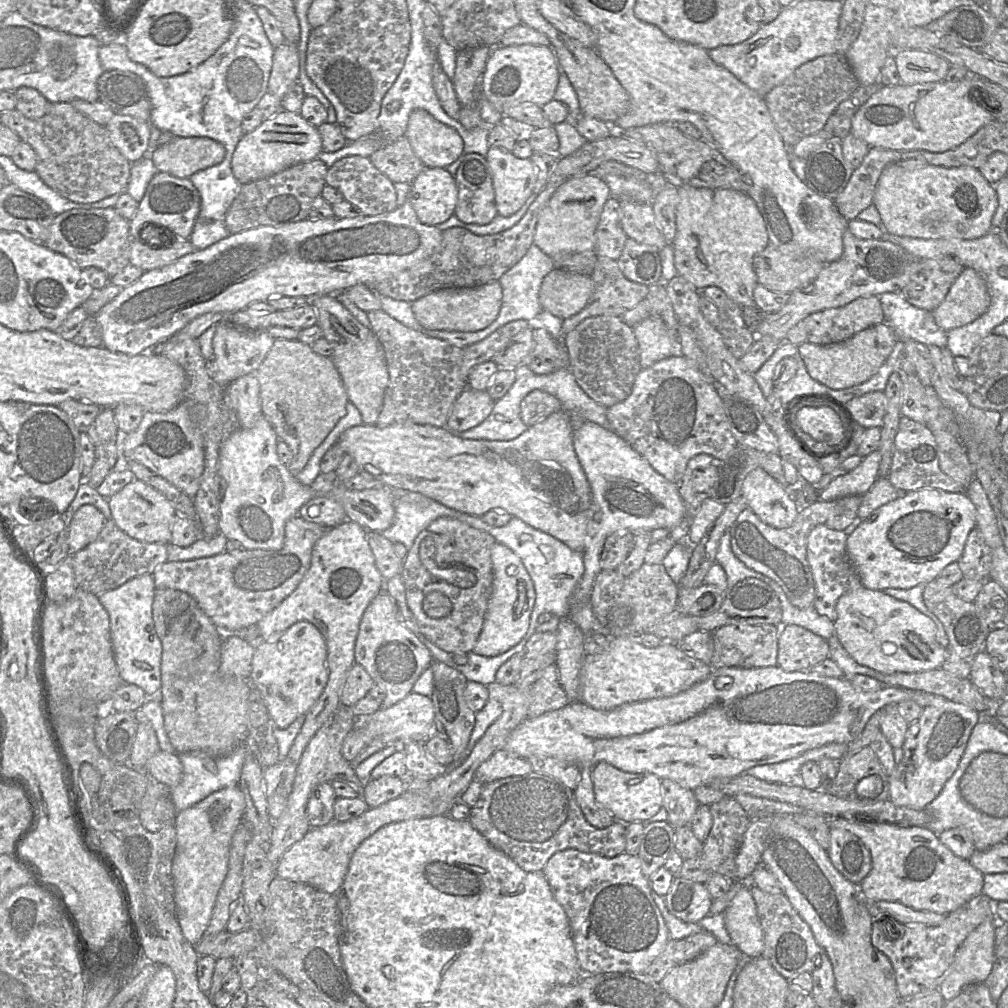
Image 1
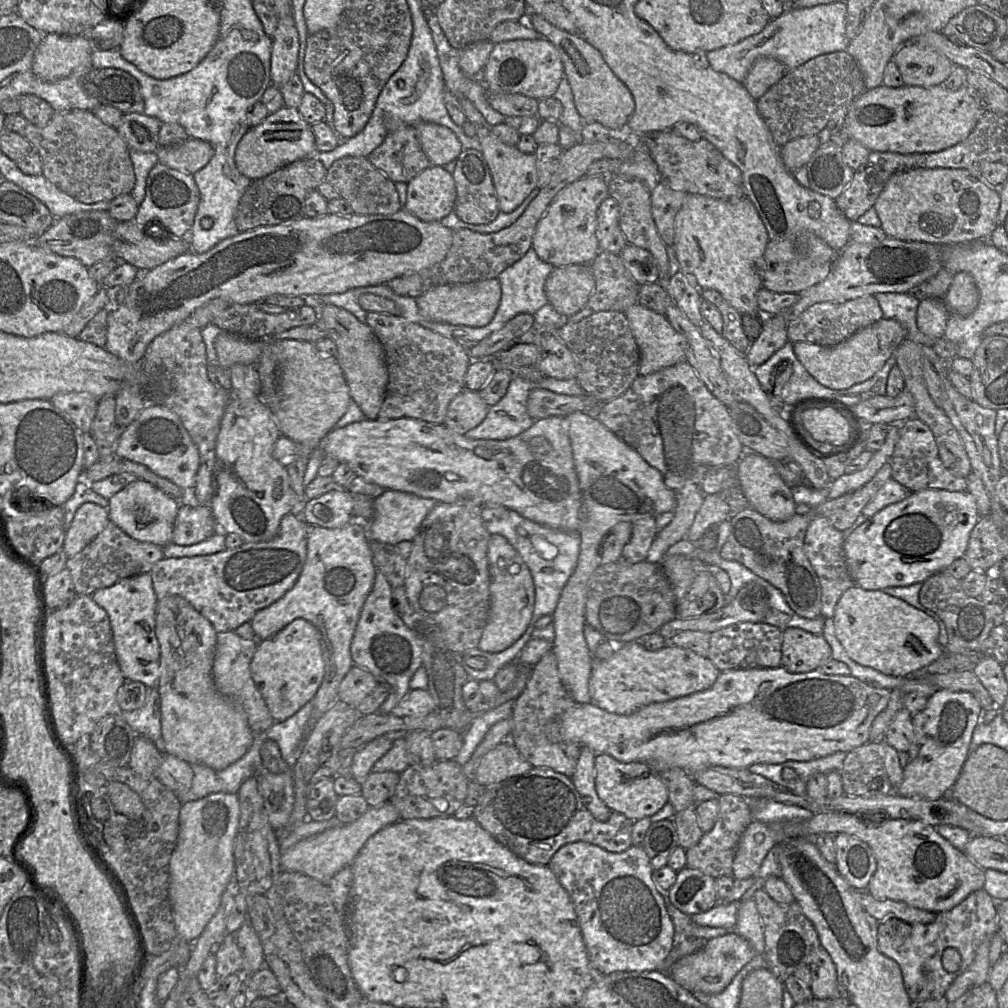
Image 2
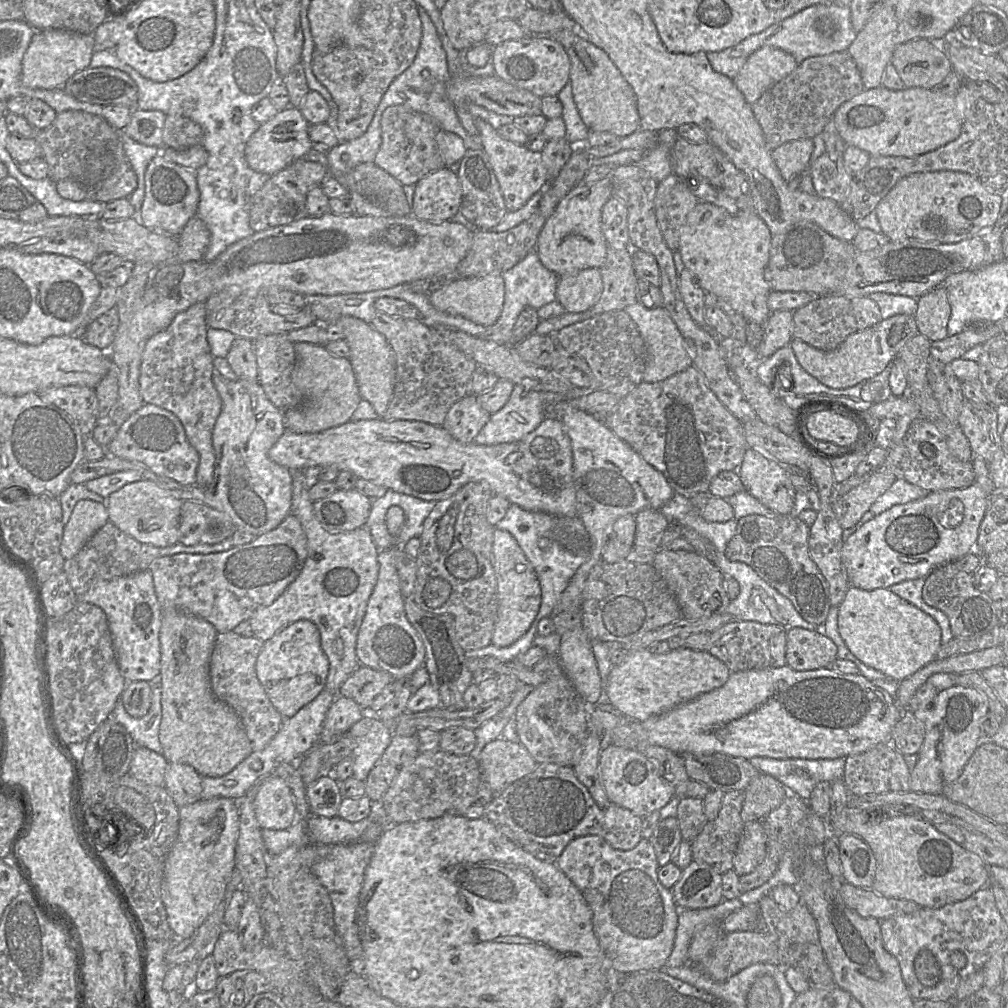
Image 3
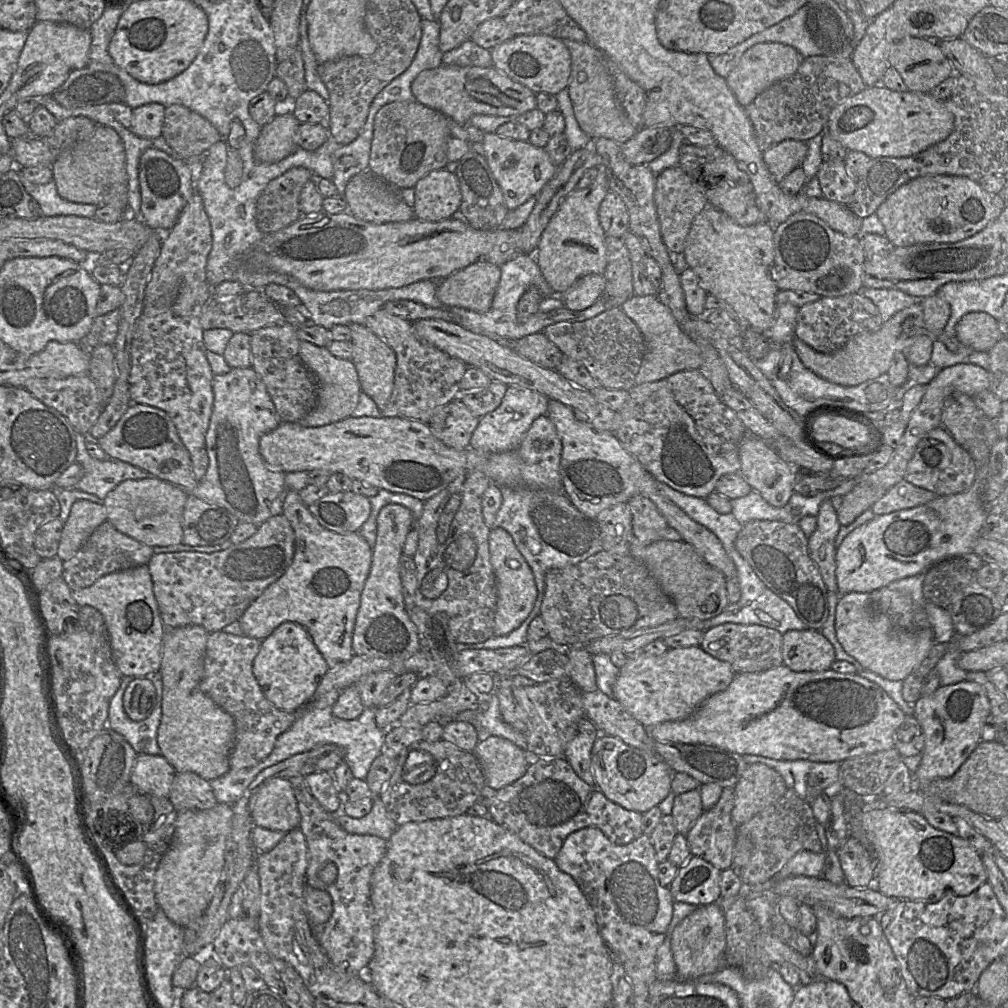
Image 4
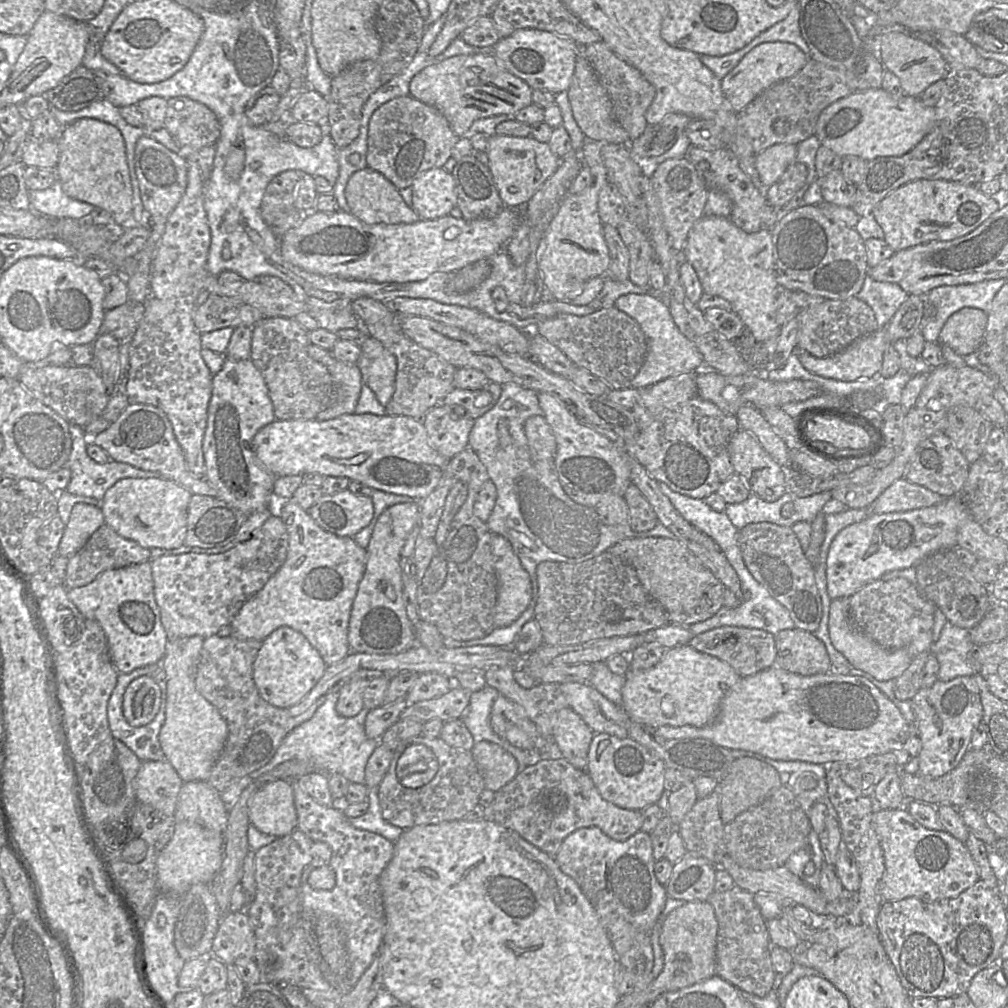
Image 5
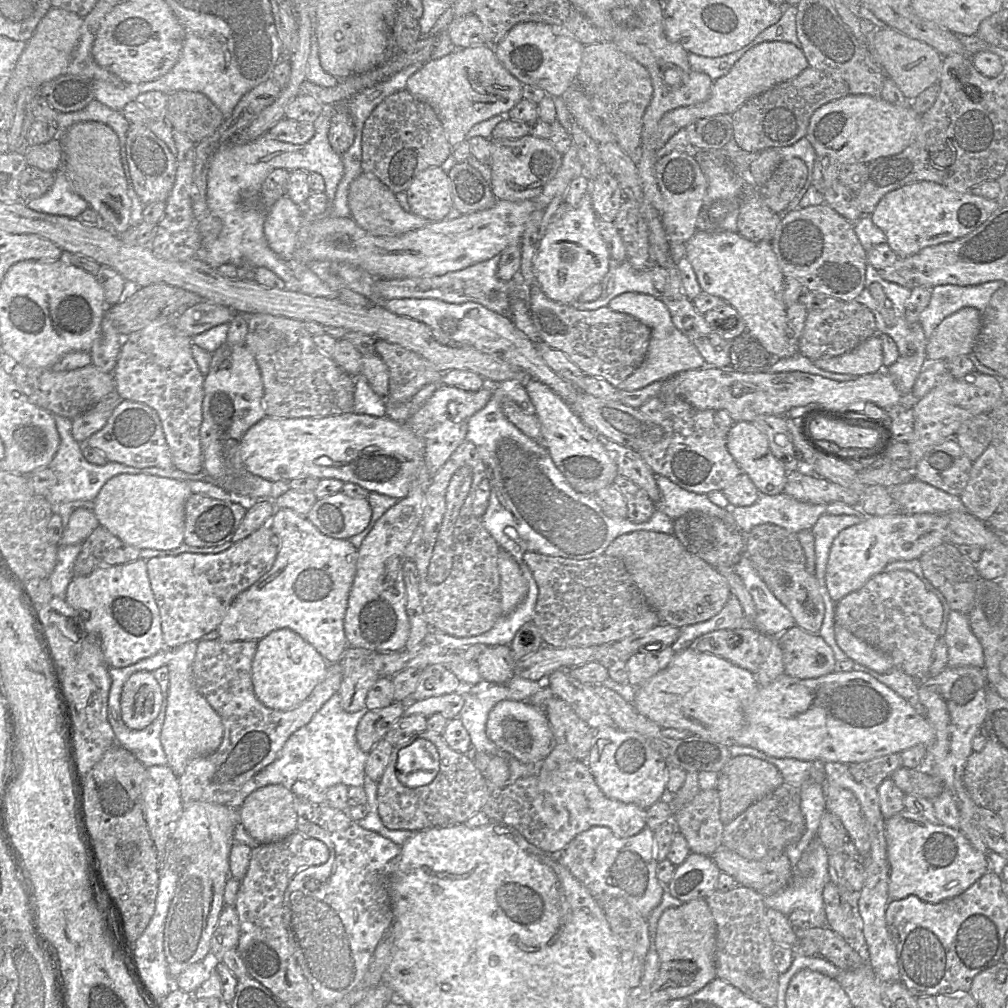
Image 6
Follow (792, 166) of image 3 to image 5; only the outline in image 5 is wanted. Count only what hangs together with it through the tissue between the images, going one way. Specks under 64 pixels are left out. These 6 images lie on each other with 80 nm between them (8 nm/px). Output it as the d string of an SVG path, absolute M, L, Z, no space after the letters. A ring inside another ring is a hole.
M774 144L756 155L755 167L759 174L760 186L770 187L784 173L787 167L795 162L797 145Z

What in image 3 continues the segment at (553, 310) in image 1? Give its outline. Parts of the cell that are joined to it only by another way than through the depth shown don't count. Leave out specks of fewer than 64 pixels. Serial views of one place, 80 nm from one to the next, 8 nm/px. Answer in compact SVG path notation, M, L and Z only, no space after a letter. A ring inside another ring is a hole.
M586 268L559 277L556 300L566 312L585 312L599 300L602 289L599 268Z

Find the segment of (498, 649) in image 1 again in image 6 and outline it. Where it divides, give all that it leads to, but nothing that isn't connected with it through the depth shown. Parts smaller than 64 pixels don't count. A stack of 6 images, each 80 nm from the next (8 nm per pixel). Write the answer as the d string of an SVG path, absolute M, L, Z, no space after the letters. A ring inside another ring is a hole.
M499 549L498 571L500 576L501 613L507 615L521 604L527 594L527 584L514 558Z

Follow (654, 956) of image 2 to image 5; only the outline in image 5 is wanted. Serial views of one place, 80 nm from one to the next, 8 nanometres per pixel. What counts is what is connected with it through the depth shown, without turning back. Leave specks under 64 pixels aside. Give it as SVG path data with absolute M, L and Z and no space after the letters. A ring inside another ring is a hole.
M596 826L580 828L564 839L554 858L560 869L579 885L596 910L606 931L612 921L622 918L638 930L650 934L665 907L668 895L666 886L658 882L654 873L656 860L653 857L649 833L639 830L627 840L616 841Z

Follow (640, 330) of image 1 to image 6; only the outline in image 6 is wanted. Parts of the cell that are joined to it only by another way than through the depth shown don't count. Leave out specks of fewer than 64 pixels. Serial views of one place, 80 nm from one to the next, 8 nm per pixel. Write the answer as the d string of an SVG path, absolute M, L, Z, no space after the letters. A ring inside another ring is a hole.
M626 292L613 298L609 302L608 308L633 316L651 330L649 348L645 360L618 386L620 390L639 390L653 382L667 380L683 371L700 369L707 364L692 341L674 325L670 311L662 299L649 294Z

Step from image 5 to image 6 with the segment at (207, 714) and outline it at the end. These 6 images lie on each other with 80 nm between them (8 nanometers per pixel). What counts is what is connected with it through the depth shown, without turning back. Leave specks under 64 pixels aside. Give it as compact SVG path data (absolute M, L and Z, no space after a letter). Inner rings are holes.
M188 642L170 651L167 663L169 680L167 707L160 741L167 758L167 765L175 775L180 776L192 759L207 756L218 749L222 742L224 727L219 715L193 683L193 662L197 652L197 642Z

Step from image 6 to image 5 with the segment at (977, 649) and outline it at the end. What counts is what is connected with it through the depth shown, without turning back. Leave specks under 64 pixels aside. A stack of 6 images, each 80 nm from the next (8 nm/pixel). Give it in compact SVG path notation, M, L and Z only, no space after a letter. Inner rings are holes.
M946 622L940 639L930 649L939 663L938 680L947 682L981 673L983 667L974 660L977 646L972 643L969 631Z

